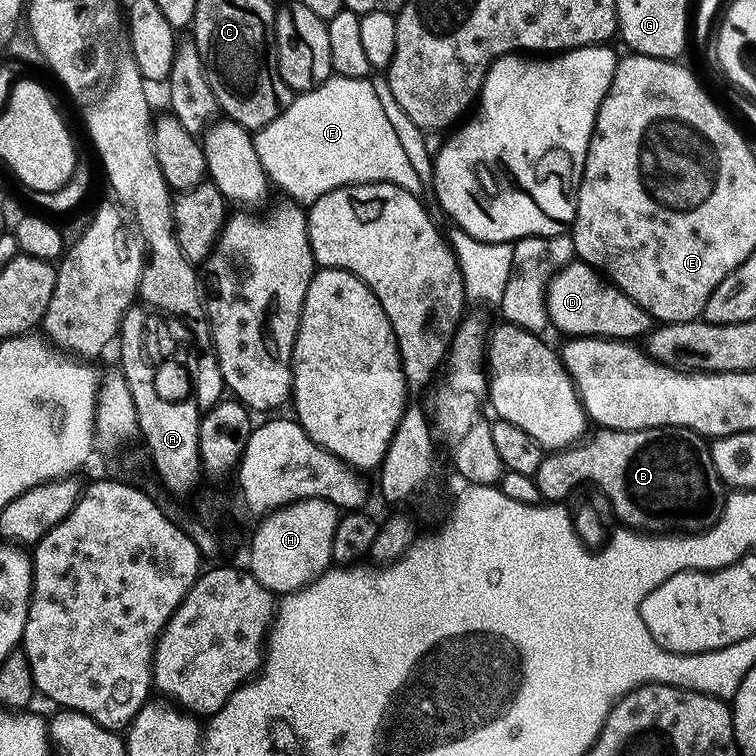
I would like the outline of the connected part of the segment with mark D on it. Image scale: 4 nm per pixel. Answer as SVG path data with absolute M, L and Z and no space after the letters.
M573 260L553 276L545 296L548 319L563 335L599 336L634 340L636 336L645 337L654 326L652 316L628 295L611 284L597 269L581 260Z

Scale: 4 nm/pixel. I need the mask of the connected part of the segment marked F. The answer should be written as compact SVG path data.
M333 74L324 84L312 88L309 92L301 92L288 103L287 108L274 122L255 133L258 158L262 162L264 172L269 181L285 192L289 201L301 206L310 206L322 194L347 184L369 184L370 182L386 182L398 186L407 192L419 193L420 172L412 161L410 153L404 149L376 88L371 79L346 78Z

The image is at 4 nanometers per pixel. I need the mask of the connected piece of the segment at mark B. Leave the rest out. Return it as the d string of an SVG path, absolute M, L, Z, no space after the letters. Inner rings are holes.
M605 428L594 432L567 448L552 450L545 455L534 477L545 501L564 502L573 489L587 482L604 492L612 504L613 517L623 527L649 534L691 534L716 525L724 509L726 485L718 470L714 470L709 441L700 433L688 428Z

